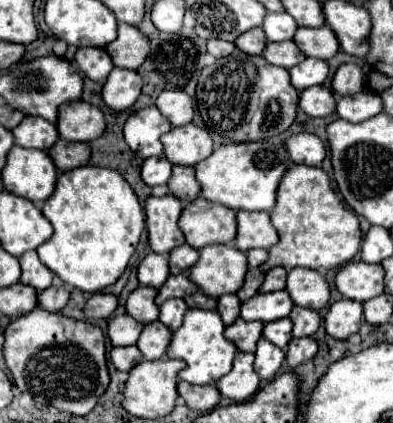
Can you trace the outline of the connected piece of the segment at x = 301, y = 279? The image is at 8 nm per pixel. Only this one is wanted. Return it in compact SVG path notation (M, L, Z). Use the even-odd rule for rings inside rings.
M292 269L288 273L286 291L290 293L292 301L300 307L308 307L320 311L330 301L330 287L324 275L314 269Z

